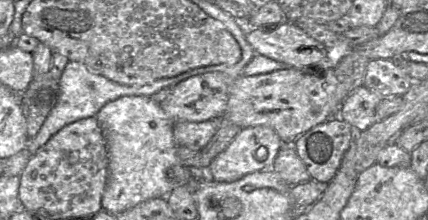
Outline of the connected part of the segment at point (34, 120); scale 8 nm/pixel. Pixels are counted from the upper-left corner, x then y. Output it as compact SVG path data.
M49 72L33 79L20 94L20 104L27 122L27 134L34 138L59 98L59 80Z

